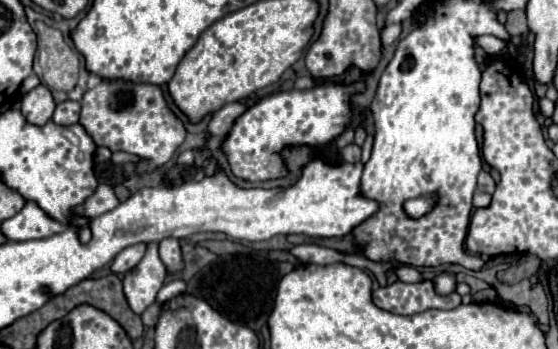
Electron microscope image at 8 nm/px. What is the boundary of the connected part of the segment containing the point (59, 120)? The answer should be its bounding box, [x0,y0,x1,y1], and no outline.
[53,101,81,125]

